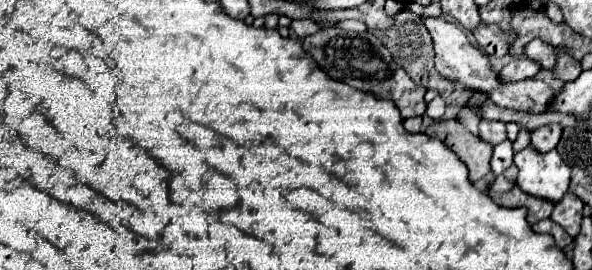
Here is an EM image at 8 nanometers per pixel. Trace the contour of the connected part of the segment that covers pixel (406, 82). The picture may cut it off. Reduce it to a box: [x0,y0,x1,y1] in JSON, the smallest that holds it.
[302,28,426,118]

